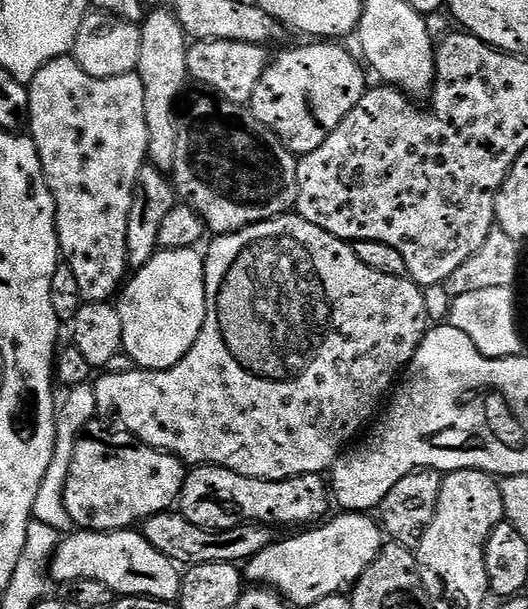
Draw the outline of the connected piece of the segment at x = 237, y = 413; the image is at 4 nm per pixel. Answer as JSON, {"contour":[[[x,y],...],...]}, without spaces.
{"contour":[[[298,215],[274,217],[245,227],[236,233],[216,236],[214,240],[215,242],[205,249],[203,263],[207,314],[203,330],[197,335],[191,350],[171,369],[133,367],[124,373],[100,372],[93,381],[97,414],[111,423],[120,421],[123,424],[120,426],[126,432],[141,439],[145,445],[180,457],[191,467],[220,465],[229,471],[237,471],[237,475],[266,481],[280,481],[310,473],[326,474],[339,458],[339,454],[356,440],[355,433],[361,432],[363,424],[380,412],[397,378],[406,370],[421,339],[427,334],[429,322],[425,311],[423,289],[407,277],[381,275],[381,271],[373,271],[373,267],[365,267],[365,263],[357,259],[354,248],[348,242],[329,235],[329,231],[321,231],[321,227],[313,227],[313,223]]]}

